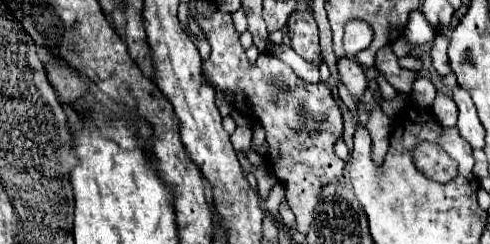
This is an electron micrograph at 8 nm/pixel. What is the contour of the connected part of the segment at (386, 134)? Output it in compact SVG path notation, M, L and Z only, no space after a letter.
M374 108L370 112L370 120L368 120L366 128L370 130L370 136L372 136L372 160L382 162L384 154L388 150L390 134L392 134L392 120L388 116L384 116L380 108Z

